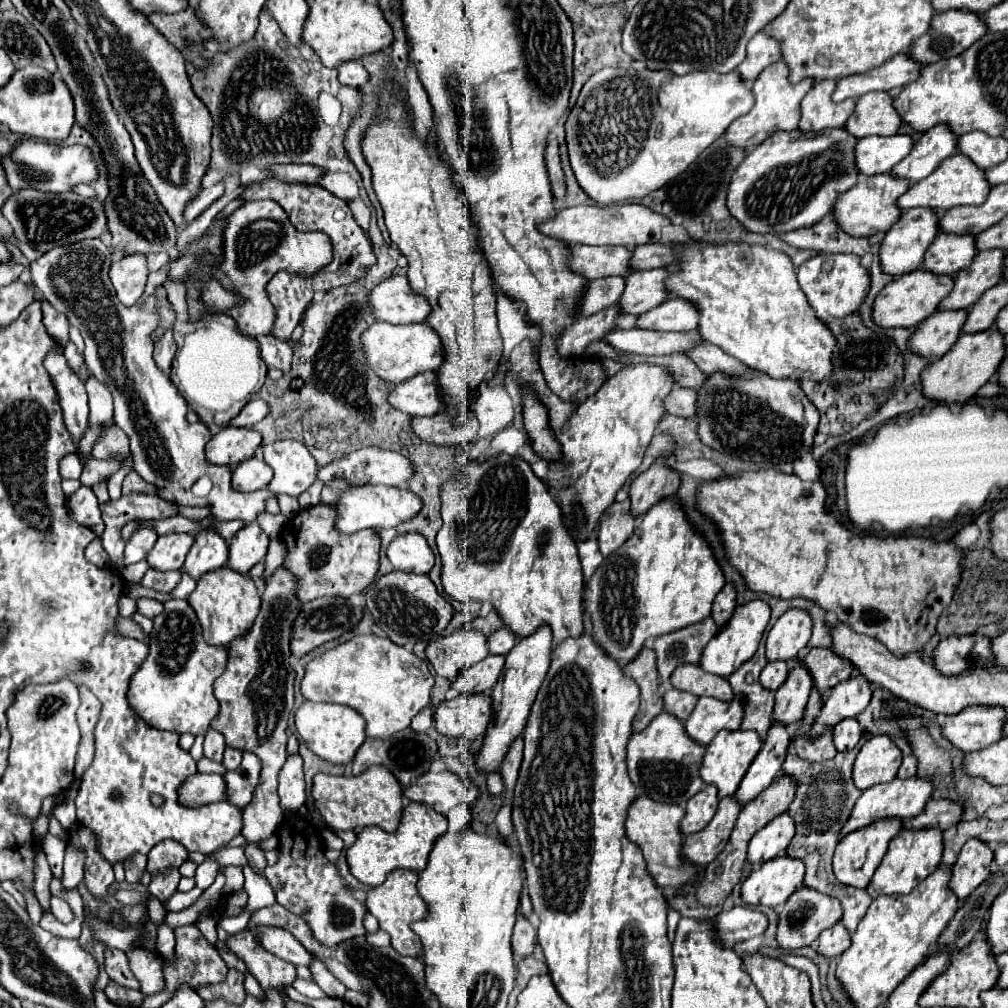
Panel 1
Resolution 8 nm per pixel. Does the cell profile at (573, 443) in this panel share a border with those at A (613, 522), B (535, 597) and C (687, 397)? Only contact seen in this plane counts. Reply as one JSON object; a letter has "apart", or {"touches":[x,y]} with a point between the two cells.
{"A":{"touches":[605,510]},"B":{"touches":[562,512]},"C":{"touches":[666,398]}}

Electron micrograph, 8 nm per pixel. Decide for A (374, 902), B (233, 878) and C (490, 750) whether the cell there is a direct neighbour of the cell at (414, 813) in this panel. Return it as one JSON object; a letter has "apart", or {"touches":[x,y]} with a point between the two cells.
{"A":{"touches":[393,870]},"B":"apart","C":"apart"}

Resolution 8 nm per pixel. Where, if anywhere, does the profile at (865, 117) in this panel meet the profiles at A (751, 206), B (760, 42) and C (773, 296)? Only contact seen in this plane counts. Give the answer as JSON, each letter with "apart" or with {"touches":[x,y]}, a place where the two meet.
{"A":{"touches":[851,132]},"B":"apart","C":"apart"}

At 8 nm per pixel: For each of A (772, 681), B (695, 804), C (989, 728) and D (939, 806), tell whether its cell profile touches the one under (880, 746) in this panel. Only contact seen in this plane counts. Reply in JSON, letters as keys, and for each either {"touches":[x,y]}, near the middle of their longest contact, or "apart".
{"A":"apart","B":"apart","C":"apart","D":"apart"}

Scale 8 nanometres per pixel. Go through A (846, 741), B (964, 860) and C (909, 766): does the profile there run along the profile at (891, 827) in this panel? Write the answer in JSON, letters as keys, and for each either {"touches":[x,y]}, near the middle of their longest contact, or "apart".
{"A":"apart","B":"apart","C":"apart"}

